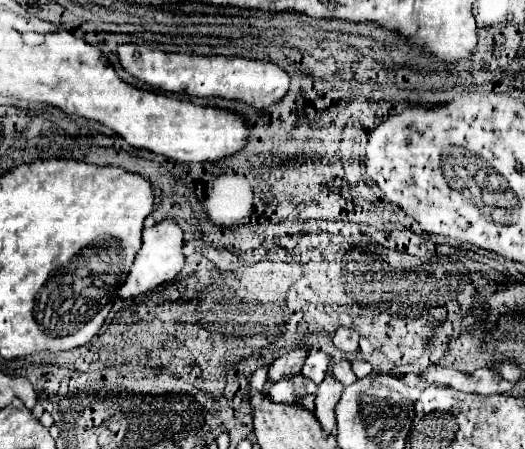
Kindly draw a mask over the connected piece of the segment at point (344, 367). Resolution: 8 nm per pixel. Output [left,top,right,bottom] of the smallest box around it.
[332,359,356,387]

